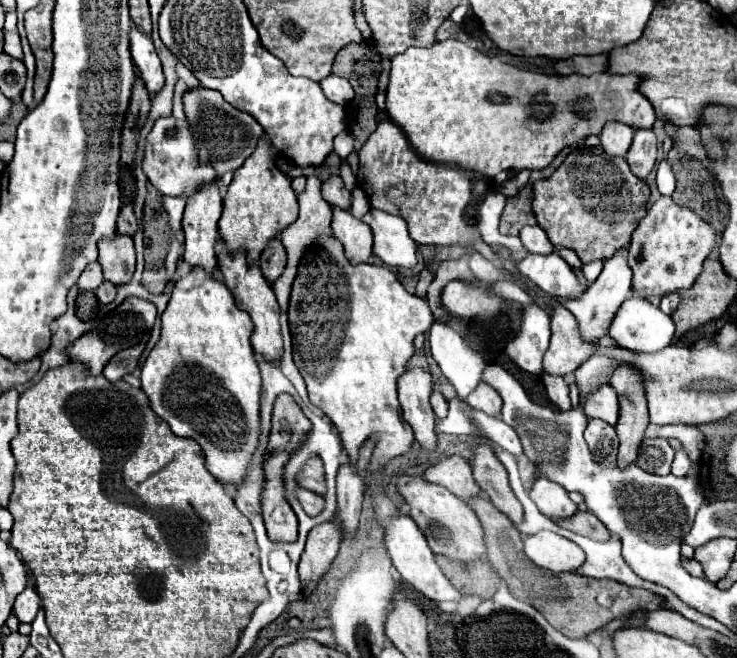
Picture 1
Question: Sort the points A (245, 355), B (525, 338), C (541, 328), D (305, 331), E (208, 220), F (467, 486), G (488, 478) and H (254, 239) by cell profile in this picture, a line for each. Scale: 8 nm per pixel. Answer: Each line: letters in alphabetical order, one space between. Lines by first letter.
A
B C
D
E
F
G
H

